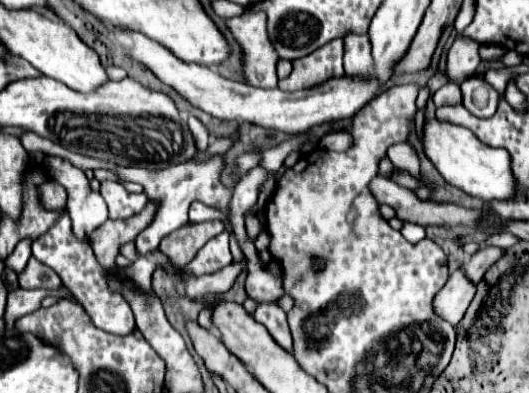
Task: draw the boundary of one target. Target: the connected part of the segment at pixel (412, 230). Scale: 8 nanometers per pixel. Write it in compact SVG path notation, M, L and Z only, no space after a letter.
M404 222L404 226L402 226L400 234L402 234L408 242L412 242L412 244L420 242L420 240L426 236L424 228L422 228L422 226L418 226L418 224L412 224L412 222Z

